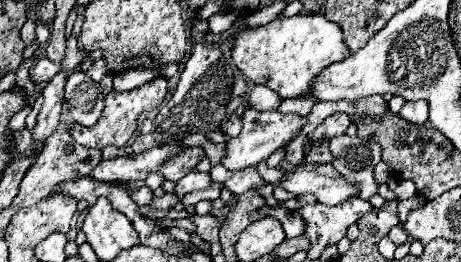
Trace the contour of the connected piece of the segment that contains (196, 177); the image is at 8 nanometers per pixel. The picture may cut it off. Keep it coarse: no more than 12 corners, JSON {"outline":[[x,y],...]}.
{"outline":[[190,172],[176,184],[174,194],[206,190],[208,172]]}

